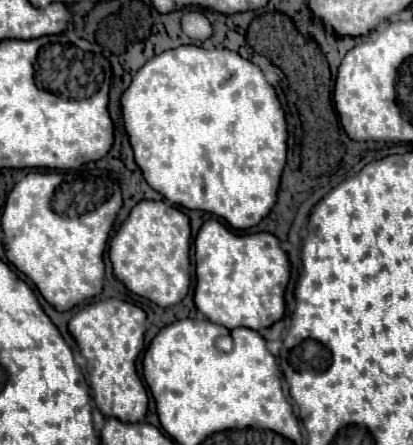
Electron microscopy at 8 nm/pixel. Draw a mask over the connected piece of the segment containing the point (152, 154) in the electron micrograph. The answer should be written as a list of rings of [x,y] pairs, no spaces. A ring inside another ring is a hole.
[[[178,47],[150,59],[120,99],[124,129],[144,181],[170,203],[226,219],[234,229],[250,229],[268,215],[286,161],[286,119],[262,71],[228,49]]]

